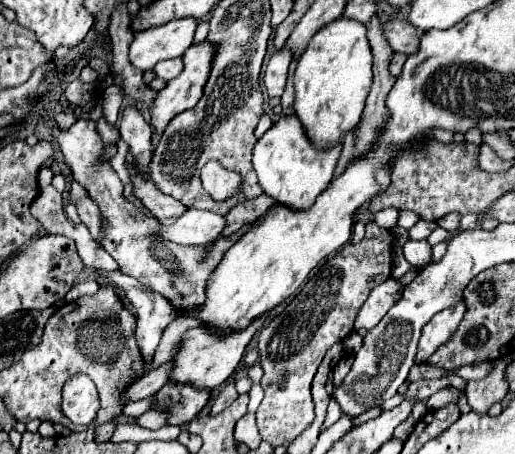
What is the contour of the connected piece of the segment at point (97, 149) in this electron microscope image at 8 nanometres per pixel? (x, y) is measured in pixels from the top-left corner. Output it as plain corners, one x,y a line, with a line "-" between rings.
78,119
68,131
52,129
54,139
60,143
60,149
66,157
68,167
74,173
74,179
88,189
88,195
100,205
102,217
106,217
108,227
102,239
102,247
118,261
120,271
144,283
146,289
160,293
174,305
176,313
192,311
206,301
206,283
210,273
216,269
224,253
248,231
242,227
240,231
214,241
212,245
196,245
196,247
180,247
170,243
168,239
158,239
158,235
150,235
154,227
158,227
158,219
148,217
142,209
130,203
124,197
122,183
108,161
102,161
102,137
98,135
96,123
90,119

